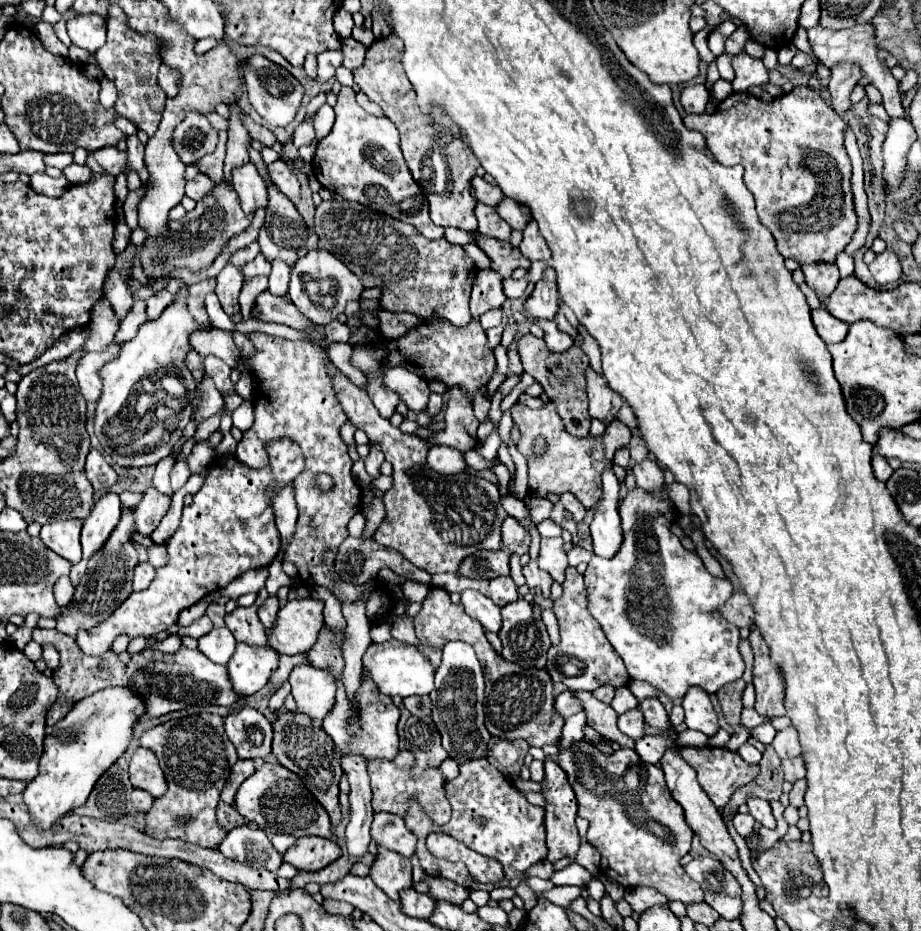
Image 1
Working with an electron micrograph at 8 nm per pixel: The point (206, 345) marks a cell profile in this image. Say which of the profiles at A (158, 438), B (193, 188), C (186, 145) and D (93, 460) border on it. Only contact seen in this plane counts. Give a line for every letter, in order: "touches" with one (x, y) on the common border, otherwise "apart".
A: touches (190, 335)
B: apart
C: apart
D: apart

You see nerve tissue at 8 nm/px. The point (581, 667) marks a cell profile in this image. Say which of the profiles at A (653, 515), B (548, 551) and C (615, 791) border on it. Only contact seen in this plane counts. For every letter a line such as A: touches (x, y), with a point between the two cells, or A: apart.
A: touches (603, 630)
B: touches (564, 574)
C: apart

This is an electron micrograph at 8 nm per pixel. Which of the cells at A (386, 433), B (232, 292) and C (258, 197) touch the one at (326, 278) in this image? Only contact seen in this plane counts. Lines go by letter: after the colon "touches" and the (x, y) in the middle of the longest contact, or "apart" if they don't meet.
A: touches (300, 312)
B: apart
C: apart

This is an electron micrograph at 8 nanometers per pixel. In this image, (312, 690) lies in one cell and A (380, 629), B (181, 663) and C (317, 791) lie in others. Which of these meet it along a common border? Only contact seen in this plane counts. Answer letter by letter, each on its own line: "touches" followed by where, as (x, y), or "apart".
A: apart
B: apart
C: touches (305, 714)

